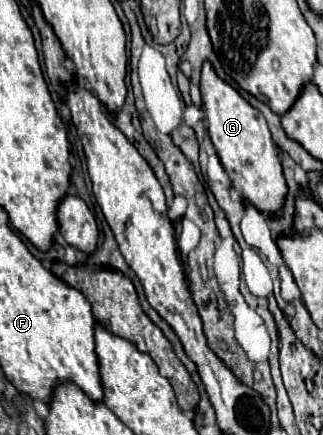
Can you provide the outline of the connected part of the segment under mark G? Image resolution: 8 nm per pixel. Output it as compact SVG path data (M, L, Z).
M208 62L202 68L200 90L206 110L208 134L230 178L230 184L240 192L242 200L254 204L254 208L258 208L262 214L274 214L284 206L288 186L282 174L278 146L270 138L270 130L262 112L252 108L232 86L222 82Z

